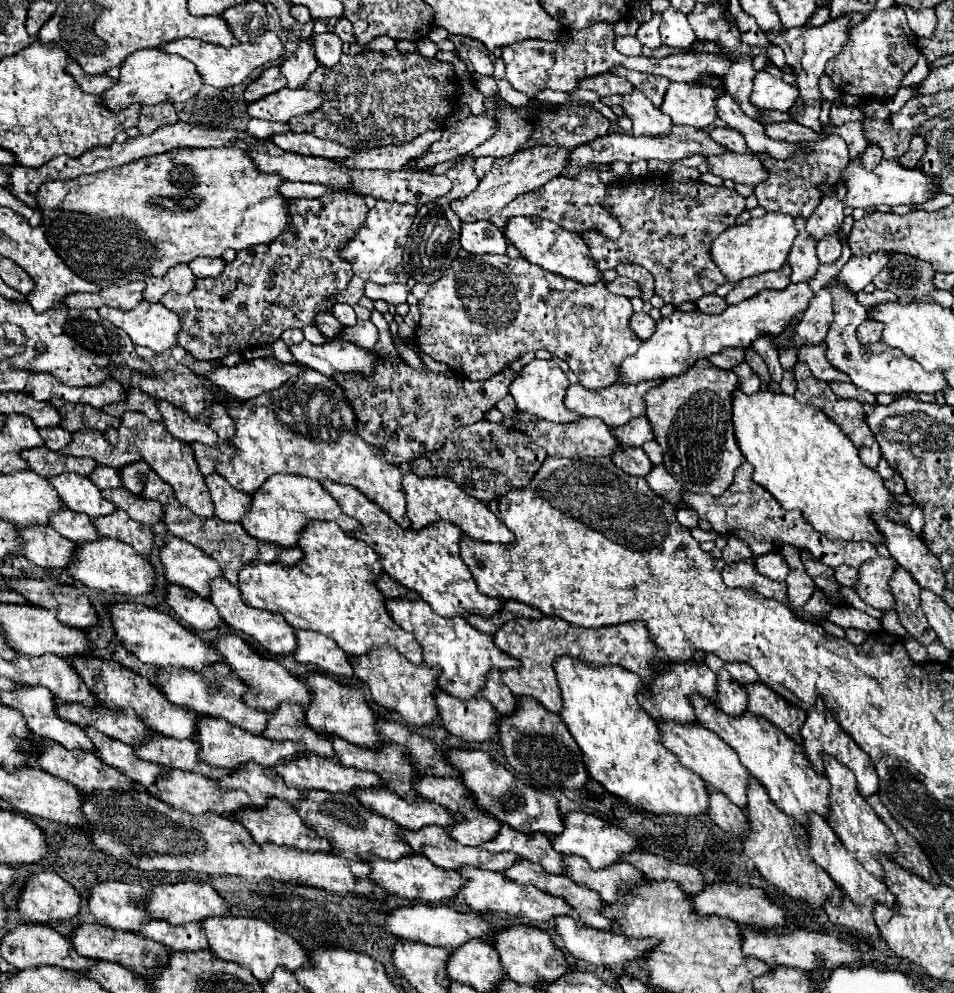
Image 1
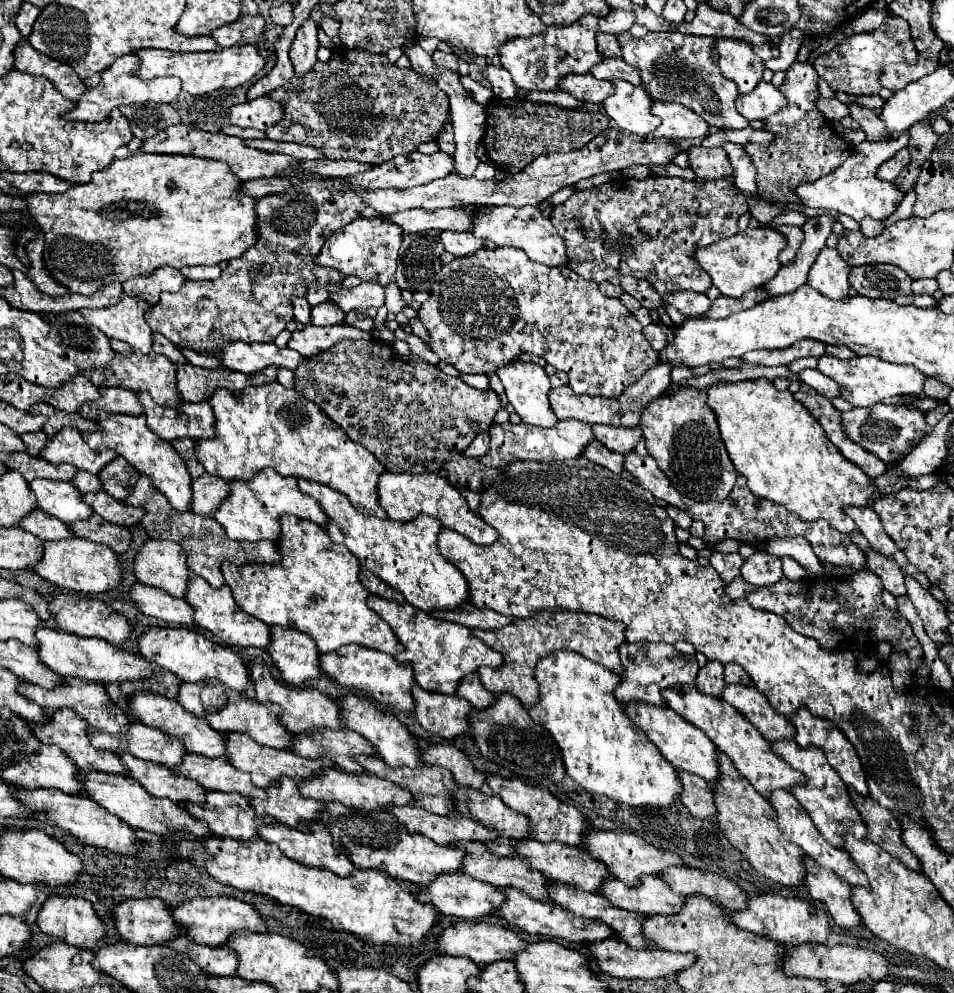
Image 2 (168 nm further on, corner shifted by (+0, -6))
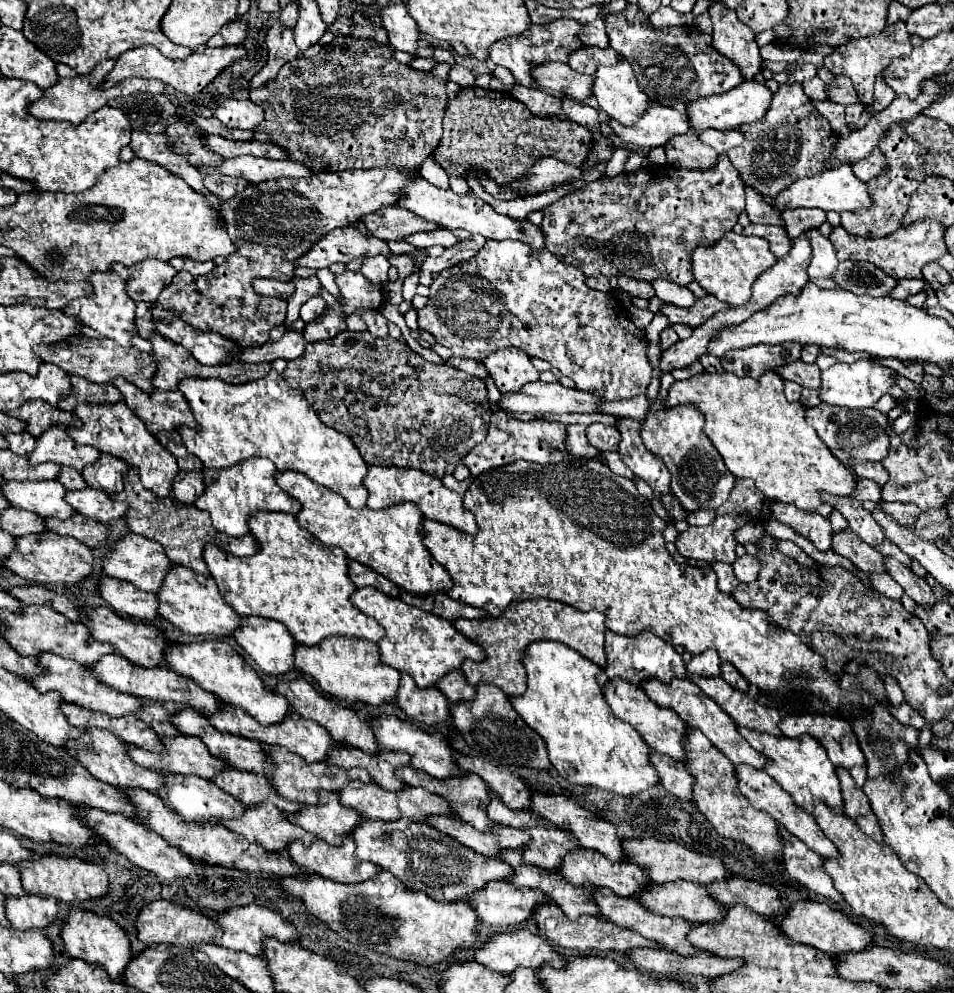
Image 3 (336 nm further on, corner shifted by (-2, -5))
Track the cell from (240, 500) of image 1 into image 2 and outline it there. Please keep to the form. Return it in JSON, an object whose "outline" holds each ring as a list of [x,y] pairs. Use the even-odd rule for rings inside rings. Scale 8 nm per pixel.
{"outline":[[[202,474],[200,478],[192,480],[192,510],[204,516],[212,516],[212,512],[218,508],[218,504],[226,498],[228,486],[222,478]]]}

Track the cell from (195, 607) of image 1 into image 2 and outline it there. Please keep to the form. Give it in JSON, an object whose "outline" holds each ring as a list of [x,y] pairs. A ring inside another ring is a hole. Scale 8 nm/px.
{"outline":[[[134,584],[130,588],[130,600],[138,608],[138,612],[142,612],[144,616],[158,618],[172,626],[178,626],[178,624],[192,626],[194,624],[194,616],[192,616],[194,612],[190,604],[184,602],[184,598],[174,598],[166,594],[164,590],[144,586],[144,584]]]}

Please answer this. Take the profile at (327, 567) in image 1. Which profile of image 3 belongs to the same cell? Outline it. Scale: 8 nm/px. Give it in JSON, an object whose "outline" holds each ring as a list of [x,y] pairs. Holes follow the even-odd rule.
{"outline":[[[268,511],[256,513],[254,519],[250,517],[250,533],[260,543],[260,551],[252,557],[232,557],[212,545],[204,549],[208,571],[226,603],[240,615],[258,615],[288,625],[290,635],[308,647],[326,637],[360,637],[378,643],[384,637],[384,629],[350,601],[356,587],[348,577],[346,553],[338,547],[322,545],[294,517]]]}

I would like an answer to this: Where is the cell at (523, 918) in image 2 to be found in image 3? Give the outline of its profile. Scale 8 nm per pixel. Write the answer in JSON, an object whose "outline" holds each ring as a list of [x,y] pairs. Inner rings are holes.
{"outline":[[[542,903],[536,905],[532,911],[532,919],[538,925],[540,935],[546,935],[548,939],[552,939],[556,945],[562,947],[570,947],[570,949],[578,949],[578,951],[586,951],[586,949],[598,949],[598,951],[618,951],[618,953],[626,953],[630,949],[636,947],[656,947],[654,941],[644,939],[642,935],[638,935],[632,929],[624,929],[618,925],[610,925],[604,919],[592,917],[592,915],[582,915],[578,919],[568,919],[568,915],[554,903]]]}

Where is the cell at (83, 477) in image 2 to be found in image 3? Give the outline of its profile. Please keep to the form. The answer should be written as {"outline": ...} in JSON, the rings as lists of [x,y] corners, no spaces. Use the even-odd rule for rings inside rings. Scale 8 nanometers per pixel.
{"outline":[[[64,467],[58,481],[62,481],[62,485],[66,485],[68,491],[76,491],[76,489],[86,489],[88,483],[84,481],[84,477],[80,475],[78,469],[74,467]]]}

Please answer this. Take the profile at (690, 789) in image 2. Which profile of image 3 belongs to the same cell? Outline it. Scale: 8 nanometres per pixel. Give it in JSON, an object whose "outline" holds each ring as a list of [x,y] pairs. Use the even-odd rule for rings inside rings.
{"outline":[[[656,751],[650,753],[650,761],[658,769],[658,775],[662,777],[660,783],[664,789],[674,793],[674,797],[692,801],[692,787],[694,787],[696,779],[690,775],[690,771],[686,769],[684,763],[674,761],[674,759],[670,759],[662,753],[656,753]]]}

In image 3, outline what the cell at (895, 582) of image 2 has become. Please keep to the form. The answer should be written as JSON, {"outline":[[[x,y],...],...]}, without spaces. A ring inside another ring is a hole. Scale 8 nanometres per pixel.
{"outline":[[[850,529],[834,533],[834,549],[864,573],[886,573],[884,557],[874,547],[856,537]]]}

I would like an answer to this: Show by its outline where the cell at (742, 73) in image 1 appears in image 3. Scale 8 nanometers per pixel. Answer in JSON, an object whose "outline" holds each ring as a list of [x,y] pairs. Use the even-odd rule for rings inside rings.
{"outline":[[[712,3],[708,15],[714,25],[712,47],[730,59],[746,81],[754,81],[754,75],[762,71],[762,57],[754,39],[754,31],[722,3]]]}

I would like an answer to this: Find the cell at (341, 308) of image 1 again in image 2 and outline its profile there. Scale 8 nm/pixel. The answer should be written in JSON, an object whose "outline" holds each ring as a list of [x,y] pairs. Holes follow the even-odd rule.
{"outline":[[[322,302],[310,310],[310,324],[314,326],[332,326],[344,320],[344,312],[334,302]]]}

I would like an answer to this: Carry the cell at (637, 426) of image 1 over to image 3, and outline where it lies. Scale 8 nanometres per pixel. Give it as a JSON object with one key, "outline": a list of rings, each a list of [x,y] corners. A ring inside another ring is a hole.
{"outline":[[[592,423],[586,427],[586,435],[590,445],[594,445],[600,451],[618,451],[620,443],[620,431],[612,425],[602,425],[602,423]]]}

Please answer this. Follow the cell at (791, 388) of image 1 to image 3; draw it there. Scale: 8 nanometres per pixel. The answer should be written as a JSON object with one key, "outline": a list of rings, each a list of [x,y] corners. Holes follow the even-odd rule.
{"outline":[[[804,388],[801,393],[801,402],[806,408],[820,404],[821,400],[818,391]]]}

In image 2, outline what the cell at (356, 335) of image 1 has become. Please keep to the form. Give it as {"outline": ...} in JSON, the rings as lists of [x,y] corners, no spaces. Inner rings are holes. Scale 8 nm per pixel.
{"outline":[[[336,324],[336,326],[304,326],[302,330],[296,330],[292,334],[292,338],[288,340],[288,348],[296,350],[298,354],[302,354],[304,358],[314,356],[322,350],[328,350],[330,346],[334,346],[338,340],[348,338],[348,340],[370,340],[372,336],[364,330],[358,330],[354,326],[346,326],[346,324]]]}

